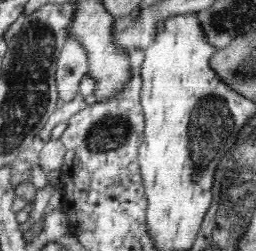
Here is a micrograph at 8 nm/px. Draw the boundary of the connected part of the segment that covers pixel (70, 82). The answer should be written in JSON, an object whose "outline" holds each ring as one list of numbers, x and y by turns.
{"outline":[[69,36,58,55,56,88,59,97,71,101,79,93,79,83,89,71,89,58,83,44]]}

